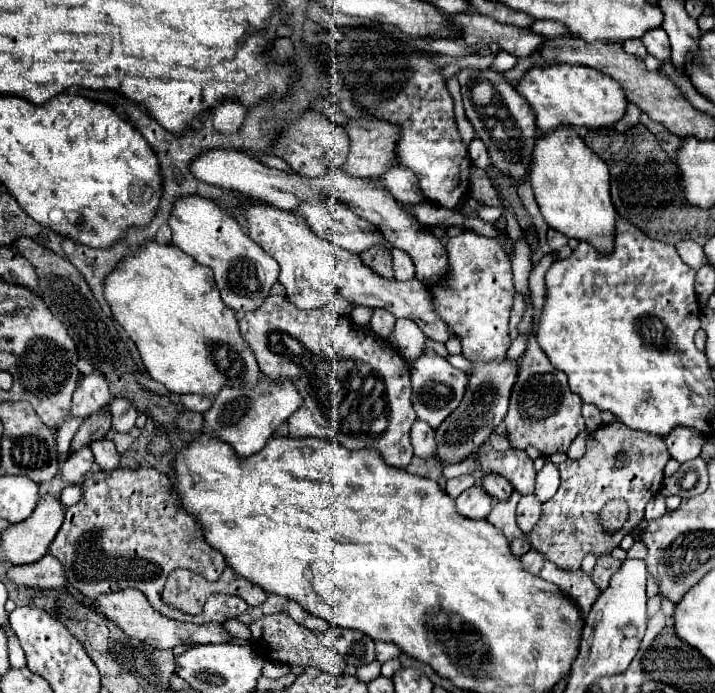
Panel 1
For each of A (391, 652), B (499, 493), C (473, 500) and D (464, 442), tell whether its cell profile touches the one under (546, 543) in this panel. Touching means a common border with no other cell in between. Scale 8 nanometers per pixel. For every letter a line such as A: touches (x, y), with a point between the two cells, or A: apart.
A: apart
B: apart
C: apart
D: apart

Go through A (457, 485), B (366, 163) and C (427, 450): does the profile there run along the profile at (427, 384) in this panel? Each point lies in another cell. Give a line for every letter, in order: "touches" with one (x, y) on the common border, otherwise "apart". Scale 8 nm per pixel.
A: apart
B: apart
C: touches (426, 423)

